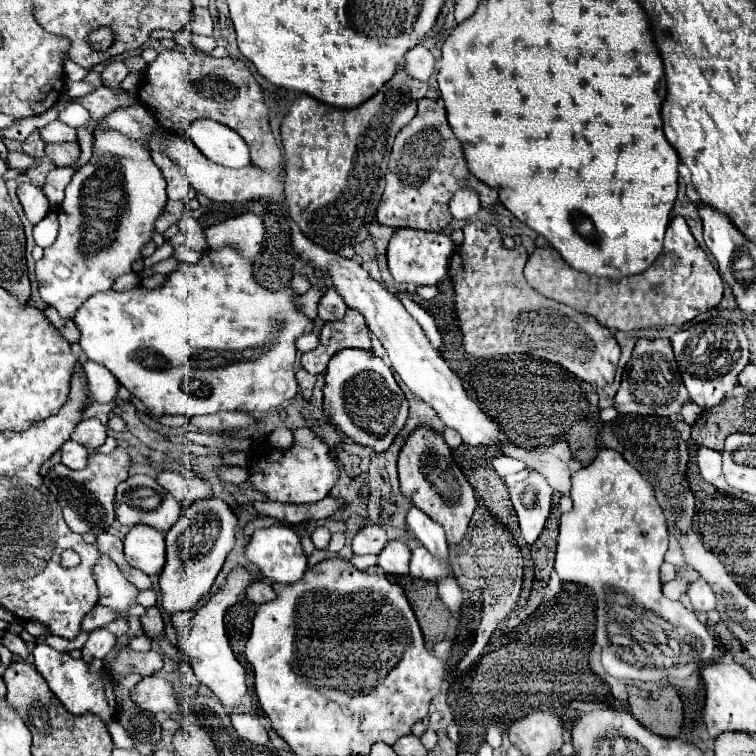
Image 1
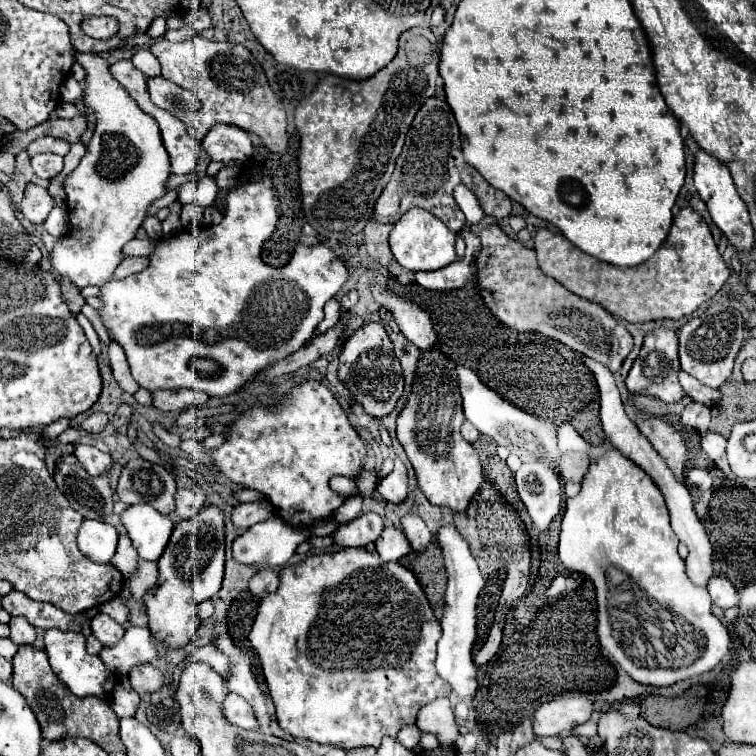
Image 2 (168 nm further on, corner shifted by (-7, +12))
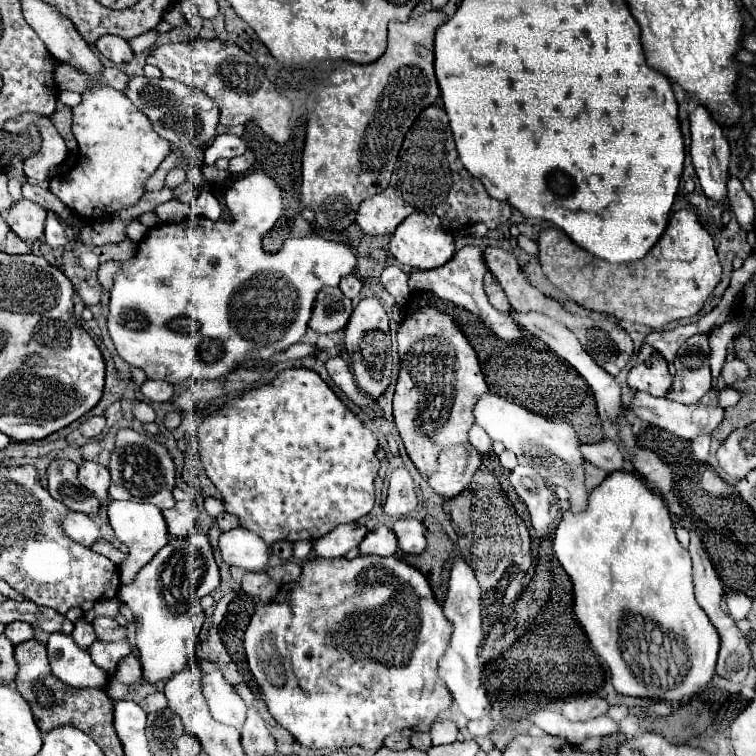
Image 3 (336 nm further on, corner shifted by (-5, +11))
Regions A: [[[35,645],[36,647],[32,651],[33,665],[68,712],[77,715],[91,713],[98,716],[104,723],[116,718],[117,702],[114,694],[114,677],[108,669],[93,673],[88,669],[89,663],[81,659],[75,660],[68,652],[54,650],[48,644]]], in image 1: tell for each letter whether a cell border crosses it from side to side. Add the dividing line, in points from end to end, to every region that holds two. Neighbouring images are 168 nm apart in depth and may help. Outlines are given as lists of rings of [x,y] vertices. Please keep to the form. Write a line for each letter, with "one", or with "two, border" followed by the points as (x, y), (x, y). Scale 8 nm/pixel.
A: one

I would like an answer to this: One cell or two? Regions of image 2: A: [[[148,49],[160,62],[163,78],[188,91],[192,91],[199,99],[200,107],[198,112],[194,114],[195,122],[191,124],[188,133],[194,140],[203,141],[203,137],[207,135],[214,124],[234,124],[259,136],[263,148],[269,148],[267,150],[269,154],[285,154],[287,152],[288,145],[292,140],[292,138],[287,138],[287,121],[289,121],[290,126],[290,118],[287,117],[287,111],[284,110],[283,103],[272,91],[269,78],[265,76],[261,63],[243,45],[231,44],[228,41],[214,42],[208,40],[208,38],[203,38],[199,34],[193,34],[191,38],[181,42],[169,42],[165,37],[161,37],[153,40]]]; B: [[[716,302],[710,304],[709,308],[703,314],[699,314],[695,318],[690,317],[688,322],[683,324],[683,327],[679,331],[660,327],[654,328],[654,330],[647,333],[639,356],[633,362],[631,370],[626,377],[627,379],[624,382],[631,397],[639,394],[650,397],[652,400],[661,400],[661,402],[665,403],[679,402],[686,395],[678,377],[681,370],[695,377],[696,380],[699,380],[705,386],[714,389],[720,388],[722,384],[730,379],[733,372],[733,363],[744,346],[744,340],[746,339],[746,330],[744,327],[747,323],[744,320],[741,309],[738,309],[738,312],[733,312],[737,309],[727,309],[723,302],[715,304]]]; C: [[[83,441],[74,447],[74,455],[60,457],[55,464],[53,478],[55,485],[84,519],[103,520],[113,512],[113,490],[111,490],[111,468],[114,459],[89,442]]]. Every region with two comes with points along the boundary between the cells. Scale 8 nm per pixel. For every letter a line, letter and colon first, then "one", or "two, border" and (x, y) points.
A: one
B: two, border (678, 331), (677, 350), (682, 369)
C: two, border (74, 455), (82, 467), (92, 475), (101, 474), (109, 469)

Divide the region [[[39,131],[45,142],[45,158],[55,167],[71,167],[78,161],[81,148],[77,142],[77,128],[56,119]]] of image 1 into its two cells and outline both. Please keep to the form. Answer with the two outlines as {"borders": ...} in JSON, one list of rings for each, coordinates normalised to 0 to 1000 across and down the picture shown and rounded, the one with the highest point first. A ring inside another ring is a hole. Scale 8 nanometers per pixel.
{"borders":[[[[79,157],[70,159],[52,173],[60,190],[102,187],[102,169],[79,160]]],[[[102,187],[60,190],[60,209],[67,212],[73,221],[94,221],[106,204]]]]}

